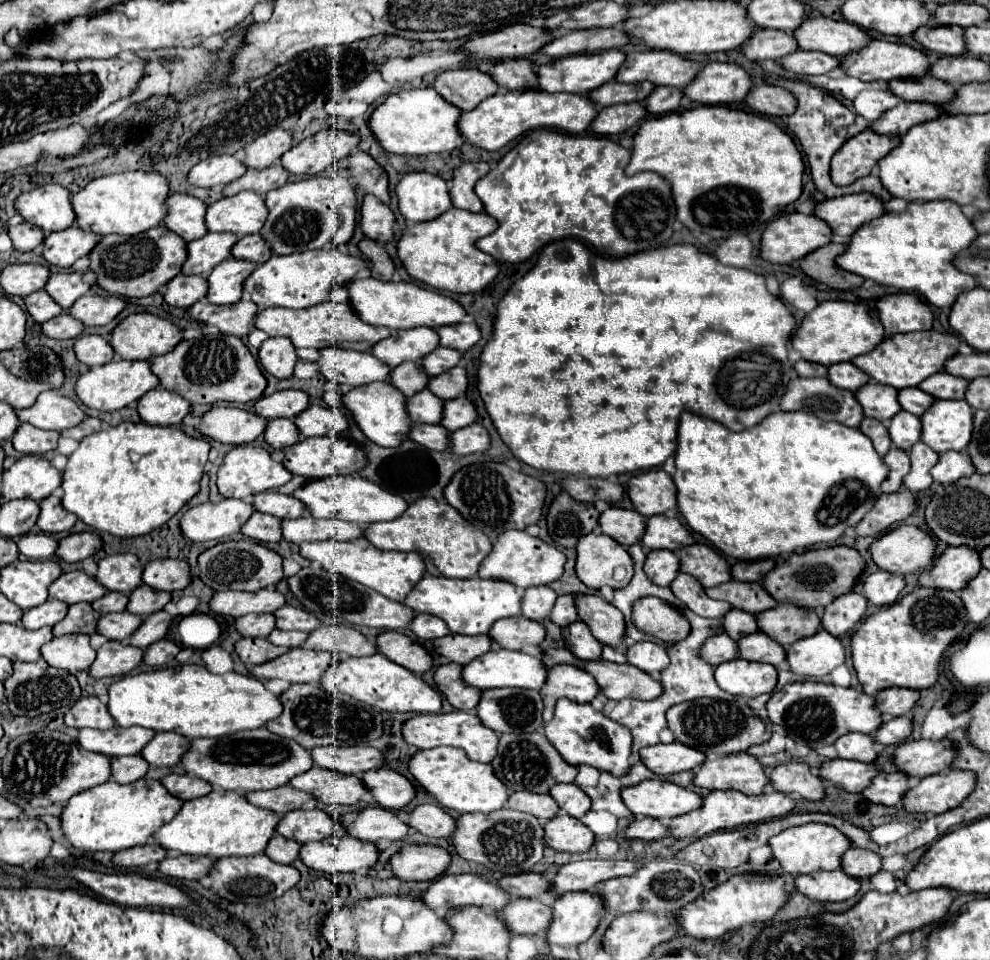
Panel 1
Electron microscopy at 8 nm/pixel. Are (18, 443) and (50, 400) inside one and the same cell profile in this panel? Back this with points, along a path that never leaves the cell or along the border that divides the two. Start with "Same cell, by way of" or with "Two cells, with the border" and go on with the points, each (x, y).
Two cells, with the border (20, 422), (30, 423), (31, 425), (38, 427), (39, 429), (55, 430), (59, 432)

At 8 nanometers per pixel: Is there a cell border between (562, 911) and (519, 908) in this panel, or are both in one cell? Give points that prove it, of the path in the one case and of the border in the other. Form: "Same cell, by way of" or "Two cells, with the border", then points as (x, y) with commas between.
Two cells, with the border (547, 932), (549, 930), (549, 927), (551, 926), (551, 921), (553, 918), (552, 907)

